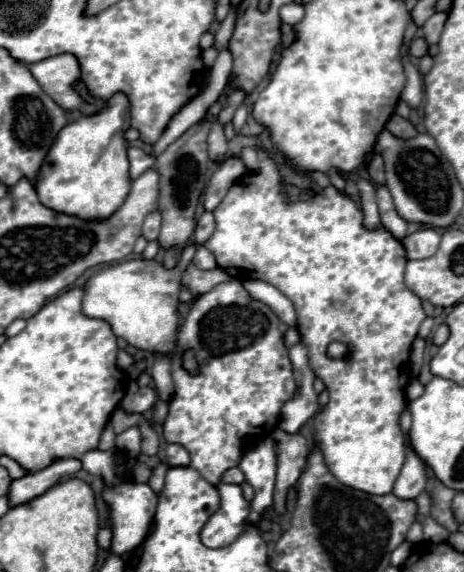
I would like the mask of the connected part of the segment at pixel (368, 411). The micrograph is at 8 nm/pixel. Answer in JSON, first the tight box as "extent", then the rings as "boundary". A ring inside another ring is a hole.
{"extent":[203,147,427,495],"boundary":[[[257,147],[257,157],[259,169],[239,177],[213,211],[217,227],[203,245],[217,257],[219,267],[227,275],[243,281],[267,281],[293,301],[297,331],[309,351],[309,365],[329,391],[329,403],[315,415],[315,441],[323,453],[323,461],[339,483],[371,495],[387,495],[393,491],[405,463],[405,435],[399,427],[399,411],[407,409],[405,389],[411,379],[411,343],[417,337],[421,321],[427,317],[421,299],[403,283],[405,249],[385,227],[367,229],[359,205],[333,185],[321,193],[305,189],[305,199],[289,201],[275,159],[261,147]],[[331,341],[349,345],[341,359],[327,355]]]}

